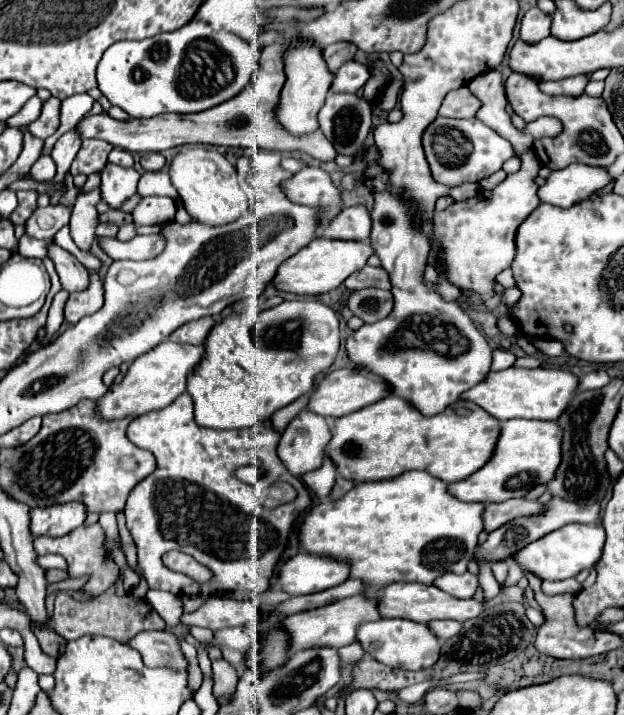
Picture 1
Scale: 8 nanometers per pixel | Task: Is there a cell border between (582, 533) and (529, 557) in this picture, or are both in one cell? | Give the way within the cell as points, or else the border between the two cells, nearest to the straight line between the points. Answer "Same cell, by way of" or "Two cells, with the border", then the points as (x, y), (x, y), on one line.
Same cell, by way of (551, 546)

